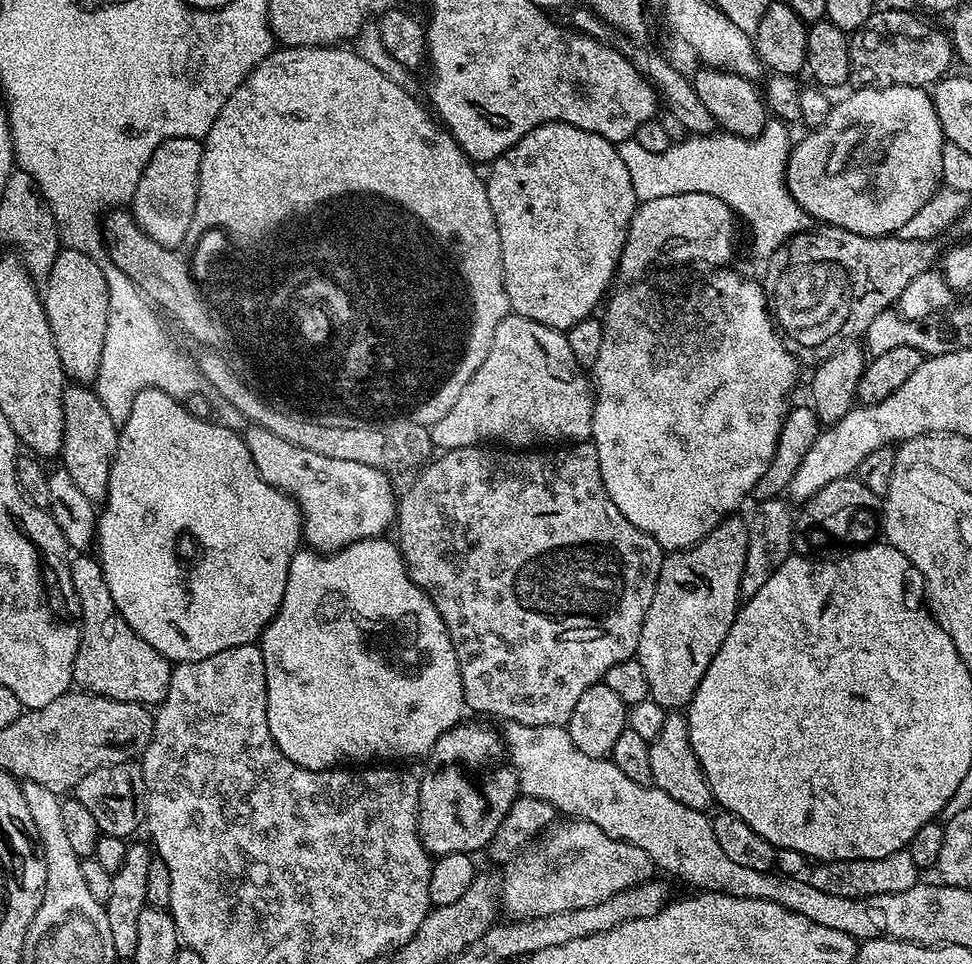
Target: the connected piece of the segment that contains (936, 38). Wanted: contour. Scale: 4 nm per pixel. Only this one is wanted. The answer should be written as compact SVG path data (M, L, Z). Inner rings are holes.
M888 8L885 12L880 10L873 11L870 18L866 18L866 22L862 22L862 26L856 32L851 33L848 45L850 46L850 80L856 88L889 88L890 86L914 86L915 88L924 88L936 83L937 80L944 79L949 75L951 64L954 64L954 53L952 50L952 37L947 31L944 32L940 28L931 28L924 20L919 20L912 12L903 12L900 8Z

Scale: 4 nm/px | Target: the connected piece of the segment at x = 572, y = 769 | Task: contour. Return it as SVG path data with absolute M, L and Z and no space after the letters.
M508 724L502 732L506 755L516 770L520 792L526 796L542 798L556 808L557 813L568 818L588 820L594 826L606 830L614 838L638 846L650 854L653 865L705 892L725 892L727 896L769 900L791 912L818 922L818 926L830 926L830 930L842 930L857 942L874 940L874 928L880 928L880 918L874 910L860 908L858 898L838 898L838 894L826 894L810 886L807 879L798 876L782 876L775 871L759 872L738 866L726 856L719 846L712 829L712 820L682 802L674 802L670 794L655 786L630 782L611 758L590 758L574 746L567 727L522 726Z

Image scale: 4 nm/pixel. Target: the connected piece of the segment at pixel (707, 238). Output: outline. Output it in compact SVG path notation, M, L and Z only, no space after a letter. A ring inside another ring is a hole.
M670 194L666 198L639 201L628 227L624 249L620 251L619 279L635 282L645 279L651 268L684 266L680 264L692 264L695 260L708 264L704 266L727 265L740 232L742 236L736 213L726 202L710 194Z

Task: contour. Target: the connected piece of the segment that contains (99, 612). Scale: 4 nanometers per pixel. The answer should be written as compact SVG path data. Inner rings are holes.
M76 554L71 561L72 581L80 599L82 621L80 645L72 671L73 681L81 689L94 692L97 696L159 706L168 693L173 665L120 617L114 598L110 598L110 586L106 586L99 559L92 554Z

